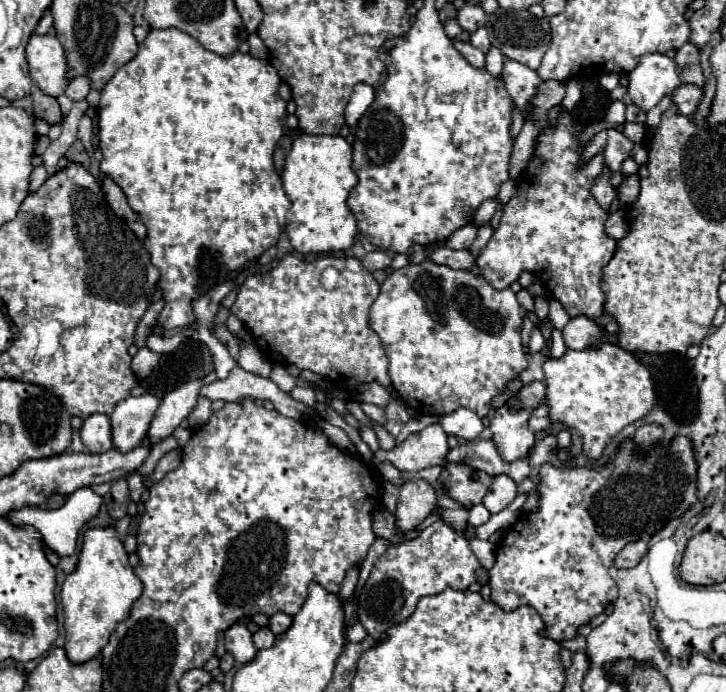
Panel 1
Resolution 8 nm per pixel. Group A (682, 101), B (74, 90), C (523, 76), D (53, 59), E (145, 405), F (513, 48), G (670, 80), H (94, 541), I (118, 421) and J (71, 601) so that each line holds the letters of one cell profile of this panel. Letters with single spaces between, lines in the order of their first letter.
A
B
C
D
E I
F
G
H J

